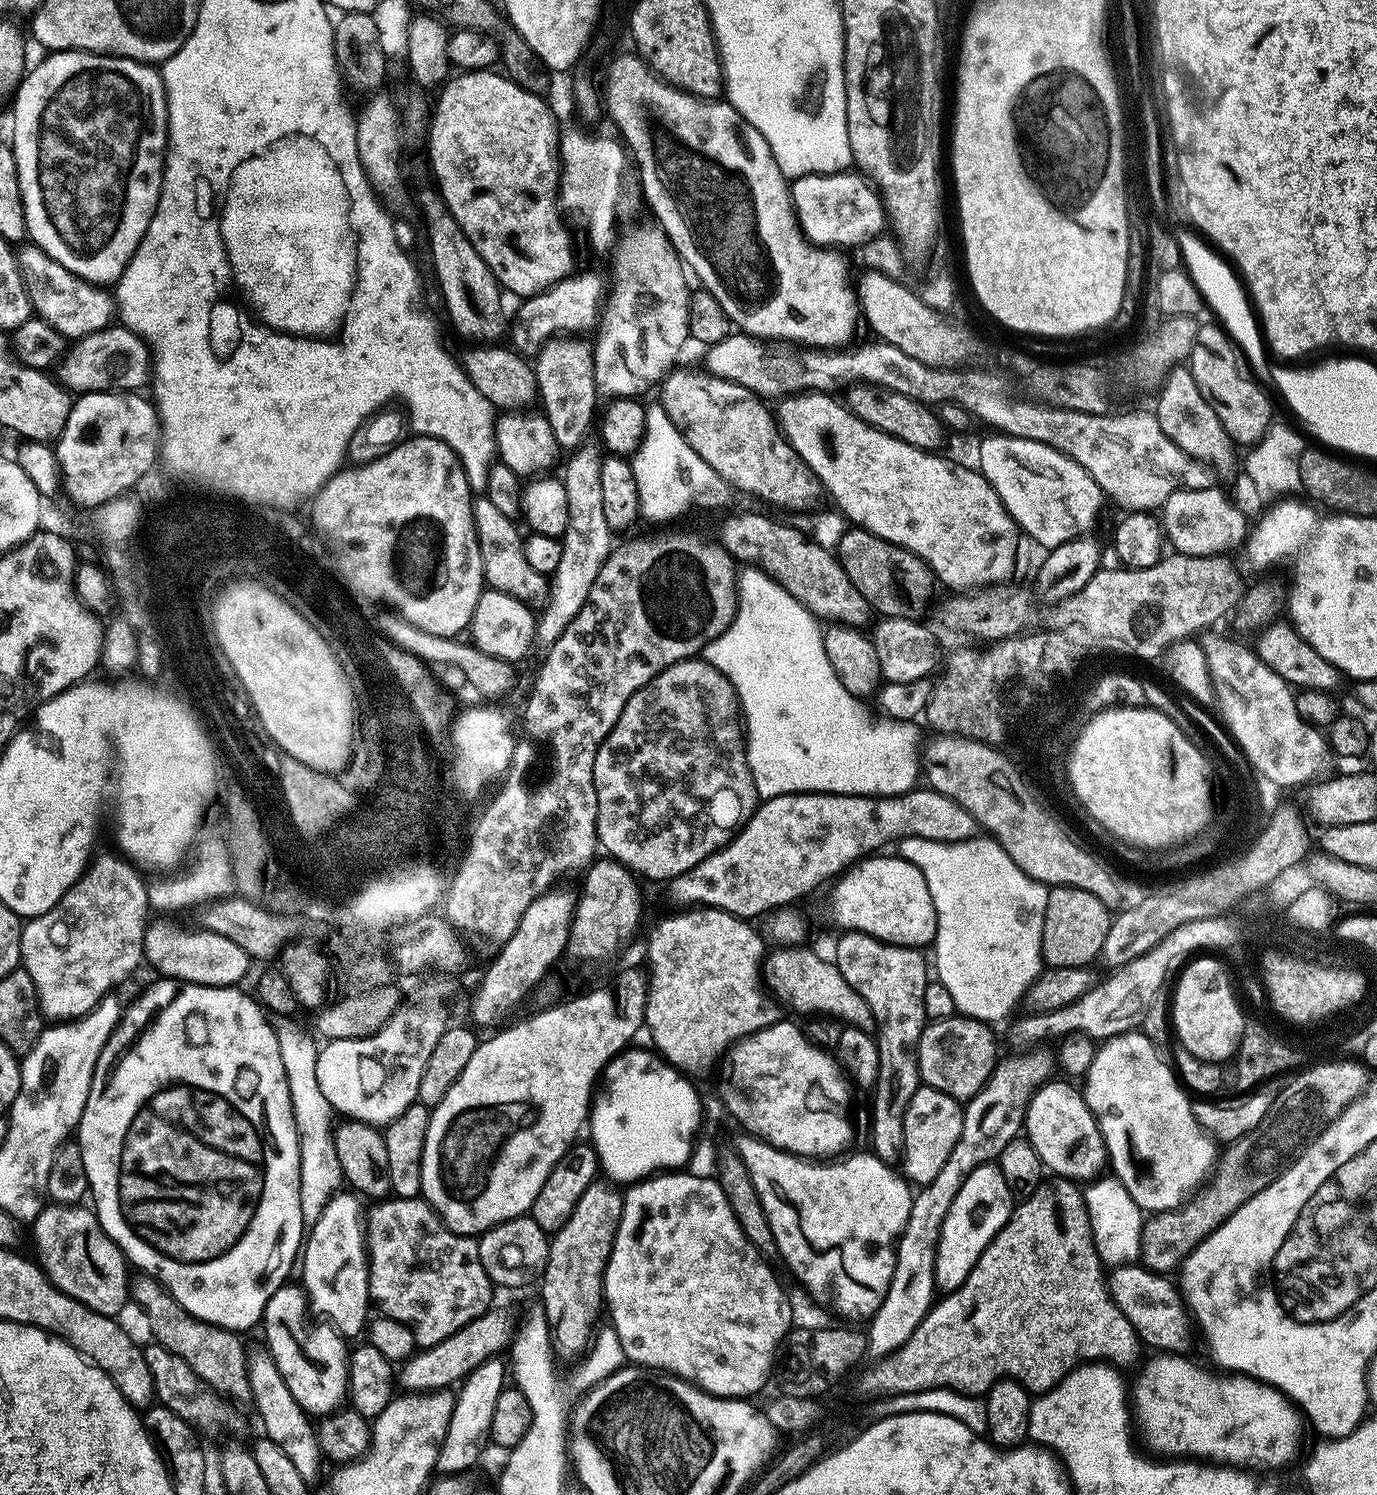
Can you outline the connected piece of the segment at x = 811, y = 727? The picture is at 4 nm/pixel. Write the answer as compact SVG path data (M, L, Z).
M744 566L739 569L736 577L736 616L730 626L718 638L714 638L704 647L702 659L714 670L721 672L728 679L733 691L736 692L736 701L740 704L742 727L746 733L744 753L748 768L754 780L755 790L761 799L780 797L782 794L792 793L838 793L847 796L874 796L881 799L902 796L912 791L920 778L920 763L922 760L922 739L920 740L919 723L906 720L874 720L868 716L861 701L842 686L834 666L830 666L830 658L826 658L824 649L824 634L822 624L817 617L798 598L794 598L779 581L771 574L757 566Z

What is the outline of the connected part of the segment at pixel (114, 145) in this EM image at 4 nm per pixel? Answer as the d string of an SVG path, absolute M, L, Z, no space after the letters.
M53 52L45 55L45 60L37 66L36 69L29 71L21 80L20 85L14 92L16 105L12 108L12 138L10 137L10 145L13 156L17 164L18 184L21 188L21 196L24 199L25 224L27 226L27 237L35 247L41 248L47 256L54 262L58 262L62 266L66 266L66 270L70 270L75 276L80 276L83 280L88 280L97 286L112 286L120 279L121 274L126 270L126 266L130 262L130 258L138 250L138 246L142 242L142 238L146 234L146 230L150 226L150 222L156 213L158 206L158 198L162 190L162 182L164 181L164 170L166 167L166 153L168 150L168 95L164 93L163 75L153 65L144 64L140 60L131 60L125 56L99 56L97 52Z

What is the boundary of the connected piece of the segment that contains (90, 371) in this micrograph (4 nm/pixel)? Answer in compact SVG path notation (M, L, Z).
M109 326L82 336L59 361L58 379L76 394L86 392L134 392L149 387L154 376L154 355L143 340L123 326Z

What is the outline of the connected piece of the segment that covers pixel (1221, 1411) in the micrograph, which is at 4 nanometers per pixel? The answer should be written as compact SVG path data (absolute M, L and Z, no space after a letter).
M1156 1354L1140 1372L1134 1384L1134 1416L1155 1453L1170 1458L1199 1458L1229 1466L1247 1466L1252 1470L1271 1464L1286 1464L1300 1448L1302 1416L1295 1404L1281 1392L1253 1376L1220 1374L1216 1378L1191 1364L1184 1354Z

